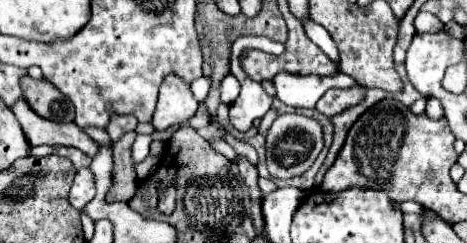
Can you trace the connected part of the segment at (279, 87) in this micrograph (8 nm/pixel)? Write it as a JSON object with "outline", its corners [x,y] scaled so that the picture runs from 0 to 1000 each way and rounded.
{"outline":[[[595,300],[587,317],[591,399],[621,440],[634,449],[672,449],[677,416],[711,358],[749,366],[762,350],[749,309],[719,300],[715,317],[681,317],[681,309],[621,309]]]}

